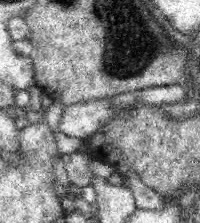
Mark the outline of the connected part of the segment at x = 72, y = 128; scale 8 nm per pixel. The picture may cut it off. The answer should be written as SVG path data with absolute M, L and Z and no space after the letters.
M104 99L88 100L69 105L64 108L64 111L62 111L58 132L61 132L68 137L86 140L90 138L105 122L108 122L111 119L110 117L114 115L114 111L119 111L119 109L114 109L114 107L110 106L110 104Z

